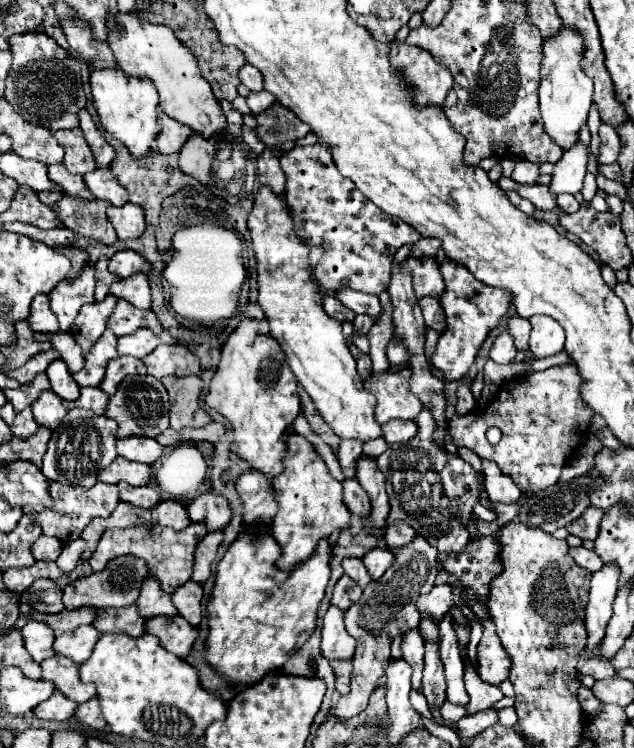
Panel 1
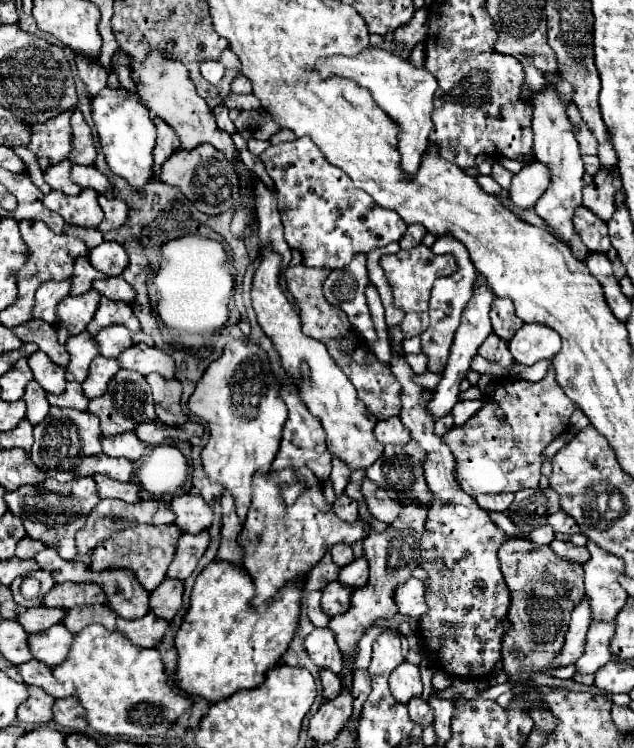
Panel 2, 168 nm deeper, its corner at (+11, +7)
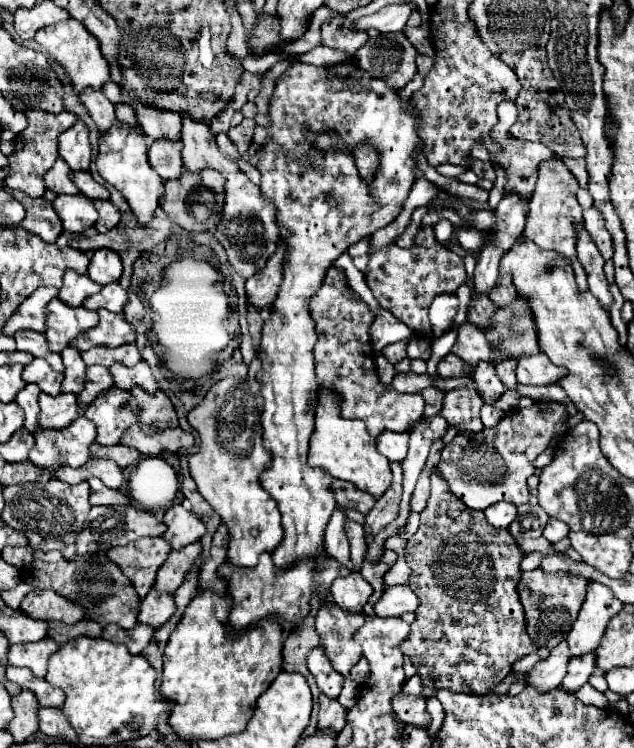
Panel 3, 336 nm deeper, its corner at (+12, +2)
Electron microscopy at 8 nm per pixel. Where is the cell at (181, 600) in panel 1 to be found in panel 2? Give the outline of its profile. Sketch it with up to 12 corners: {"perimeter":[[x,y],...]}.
{"perimeter":[[165,579],[149,595],[149,609],[171,621],[183,603],[183,583]]}

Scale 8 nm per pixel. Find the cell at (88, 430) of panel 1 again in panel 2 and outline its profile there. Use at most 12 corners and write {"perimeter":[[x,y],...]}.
{"perimeter":[[51,407],[33,463],[57,481],[101,453],[95,415]]}

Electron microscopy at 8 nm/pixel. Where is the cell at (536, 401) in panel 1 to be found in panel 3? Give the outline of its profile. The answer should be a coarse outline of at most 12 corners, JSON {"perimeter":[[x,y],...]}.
{"perimeter":[[566,404],[458,432],[438,472],[472,510],[530,498],[526,480]]}

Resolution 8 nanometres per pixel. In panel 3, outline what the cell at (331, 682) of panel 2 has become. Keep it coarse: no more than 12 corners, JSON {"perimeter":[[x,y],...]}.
{"perimeter":[[320,694],[318,728],[340,732],[346,724],[346,708]]}

